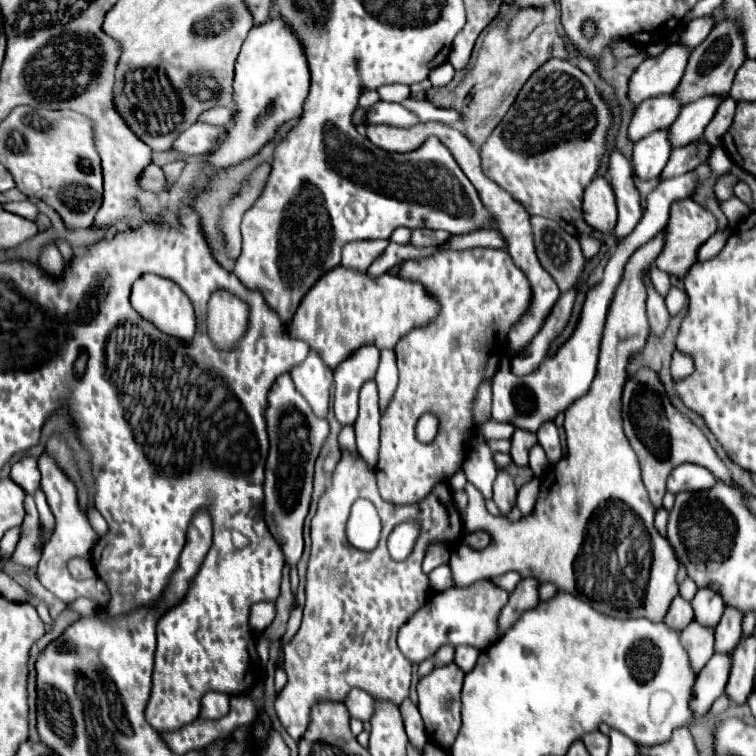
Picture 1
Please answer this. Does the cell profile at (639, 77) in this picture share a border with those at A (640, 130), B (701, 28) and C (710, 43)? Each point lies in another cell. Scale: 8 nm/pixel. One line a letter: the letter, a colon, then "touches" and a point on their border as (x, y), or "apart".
A: touches (651, 97)
B: touches (683, 45)
C: touches (683, 71)

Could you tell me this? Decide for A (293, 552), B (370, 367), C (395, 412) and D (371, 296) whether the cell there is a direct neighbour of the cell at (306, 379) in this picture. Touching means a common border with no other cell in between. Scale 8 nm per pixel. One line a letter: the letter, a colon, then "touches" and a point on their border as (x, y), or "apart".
A: touches (304, 398)
B: touches (333, 378)
C: apart
D: touches (322, 359)

